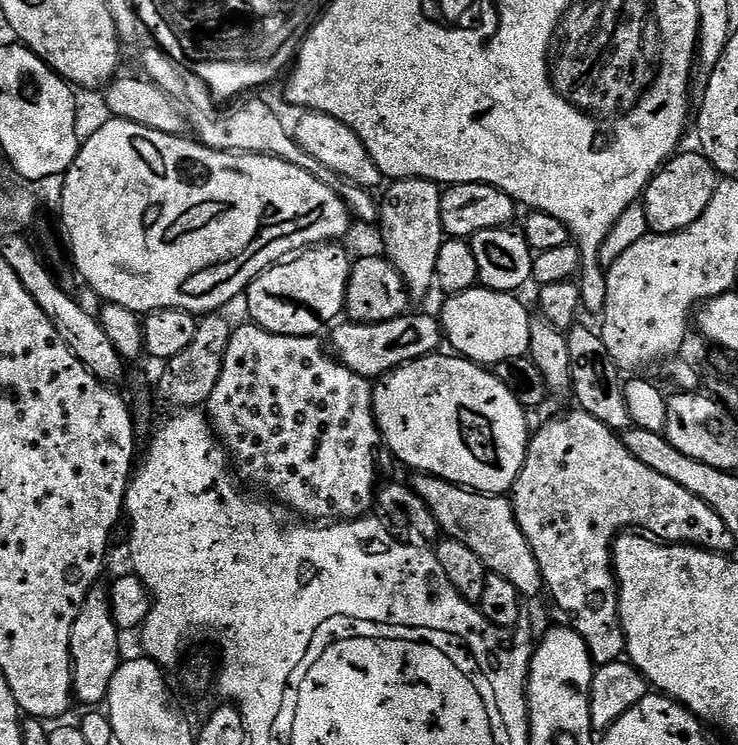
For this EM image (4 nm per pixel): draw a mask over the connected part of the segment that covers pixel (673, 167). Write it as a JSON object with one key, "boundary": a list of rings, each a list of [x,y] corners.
{"boundary":[[[681,151],[672,157],[656,177],[648,183],[642,197],[649,229],[656,234],[680,232],[700,217],[702,210],[710,206],[718,183],[716,168],[699,151]]]}

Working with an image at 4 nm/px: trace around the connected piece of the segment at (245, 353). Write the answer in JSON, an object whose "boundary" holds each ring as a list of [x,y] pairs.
{"boundary":[[[245,322],[244,325],[233,327],[232,337],[226,346],[226,354],[222,362],[222,374],[218,374],[218,386],[214,386],[214,394],[210,394],[206,405],[206,416],[212,425],[213,433],[226,449],[235,471],[241,481],[249,480],[252,484],[261,484],[269,492],[277,505],[285,504],[297,512],[297,517],[308,522],[339,522],[341,520],[359,520],[371,513],[372,496],[377,495],[376,484],[376,451],[381,451],[382,441],[376,419],[372,413],[373,385],[369,377],[354,374],[331,355],[327,347],[319,344],[316,336],[279,336],[267,332],[257,324]]]}

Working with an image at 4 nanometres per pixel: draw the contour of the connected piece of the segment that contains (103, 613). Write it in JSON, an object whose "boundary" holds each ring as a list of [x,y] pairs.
{"boundary":[[[97,586],[86,594],[86,602],[74,622],[74,630],[70,634],[70,654],[72,655],[72,691],[75,699],[84,706],[100,706],[107,701],[110,682],[122,663],[120,656],[120,639],[122,633],[116,627],[110,602],[108,588]]]}

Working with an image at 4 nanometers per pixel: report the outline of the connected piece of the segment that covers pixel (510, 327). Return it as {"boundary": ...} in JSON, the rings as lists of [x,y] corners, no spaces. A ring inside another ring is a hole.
{"boundary":[[[477,286],[445,299],[444,309],[438,312],[443,339],[453,353],[481,366],[495,366],[510,358],[528,355],[530,326],[533,317],[528,316],[524,304],[513,293],[495,292]]]}

